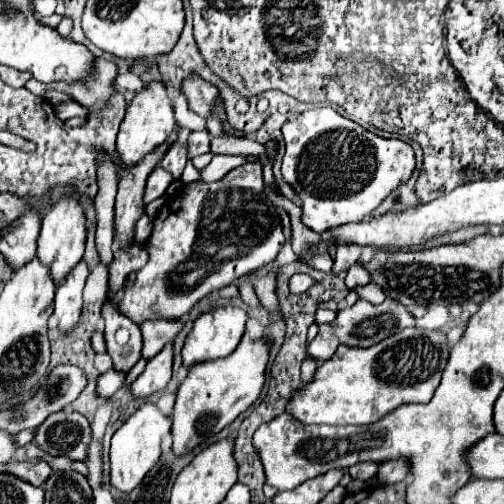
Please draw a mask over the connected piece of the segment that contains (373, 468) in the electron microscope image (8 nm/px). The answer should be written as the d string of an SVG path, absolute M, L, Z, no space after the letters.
M357 463L355 467L349 469L349 475L353 479L361 479L361 481L369 481L371 477L375 477L377 469L381 463Z

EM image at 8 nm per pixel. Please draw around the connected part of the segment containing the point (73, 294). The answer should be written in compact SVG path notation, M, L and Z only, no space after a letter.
M81 261L67 275L67 279L57 287L53 315L57 317L57 329L63 335L69 335L77 327L77 323L81 319L81 311L83 311L83 297L81 297L81 293L83 293L87 275L89 275L87 265Z

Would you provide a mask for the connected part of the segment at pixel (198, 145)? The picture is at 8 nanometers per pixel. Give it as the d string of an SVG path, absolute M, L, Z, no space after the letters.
M207 129L193 131L189 137L189 157L197 157L201 153L207 153L211 147L211 135Z

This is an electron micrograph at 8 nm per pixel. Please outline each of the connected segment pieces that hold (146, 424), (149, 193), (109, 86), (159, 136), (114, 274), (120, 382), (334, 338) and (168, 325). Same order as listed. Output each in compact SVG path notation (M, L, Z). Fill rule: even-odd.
M145 403L115 431L111 439L111 451L109 451L111 485L115 489L119 489L121 493L129 493L143 481L143 477L159 461L161 439L169 433L169 429L171 429L171 419L159 413L153 403Z
M157 165L157 167L151 171L151 175L149 175L149 179L147 179L147 185L145 185L145 195L143 195L145 205L151 203L151 201L155 201L155 199L159 199L159 197L165 193L165 189L169 187L171 181L173 181L173 179L171 179L171 173L169 173L169 171L163 171L163 167Z
M96 58L95 75L81 83L69 85L65 81L56 81L49 84L39 83L37 79L27 81L27 89L35 95L45 97L47 91L59 91L70 94L75 101L87 106L93 114L97 114L105 103L116 93L113 83L118 74L118 67L114 62Z
M151 83L149 87L139 91L133 97L131 105L127 107L127 115L125 115L119 135L117 135L117 155L119 155L123 169L129 171L131 167L135 167L135 163L139 163L143 157L153 153L161 143L165 143L173 135L175 123L177 121L173 117L173 107L171 107L171 103L167 99L167 91L161 83Z
M135 243L125 251L121 249L115 251L115 259L109 269L109 295L115 297L115 293L123 289L127 275L133 269L141 269L145 263L147 263L147 251L141 243Z
M109 369L107 373L103 373L99 377L99 395L105 395L105 397L111 397L117 389L121 389L125 385L125 379L127 375L123 375L123 371L115 371L115 369Z
M359 299L353 307L341 309L337 313L335 321L319 325L319 333L309 345L311 357L325 361L335 353L339 343L345 343L351 347L371 347L371 345L377 345L379 341L387 339L389 335L395 335L397 331L401 331L405 327L415 327L415 317L407 311L407 307L403 307L403 303L399 303L395 299L385 299L381 305L371 305L371 303Z
M147 319L147 323L141 323L143 333L143 357L151 359L155 353L161 351L167 343L171 343L177 333L183 329L181 319Z

